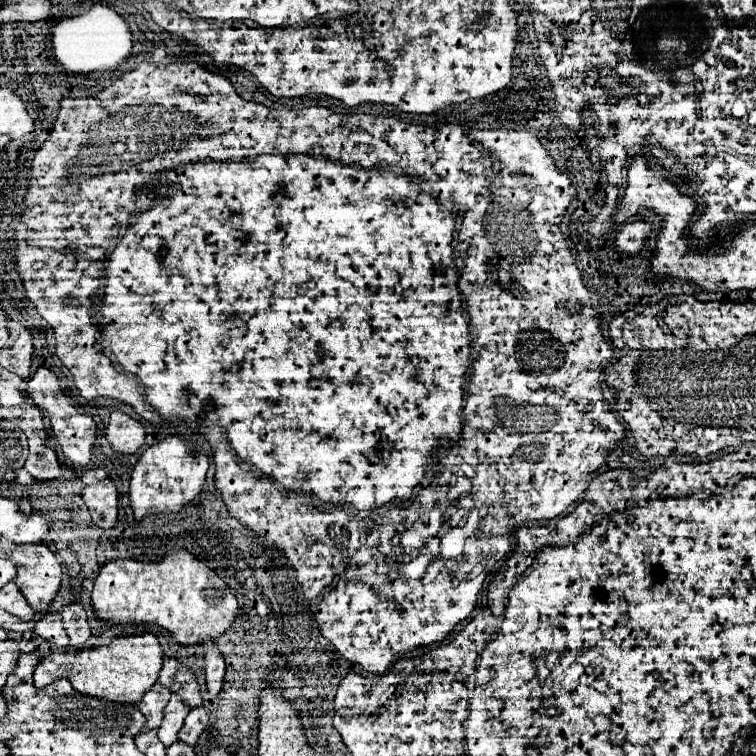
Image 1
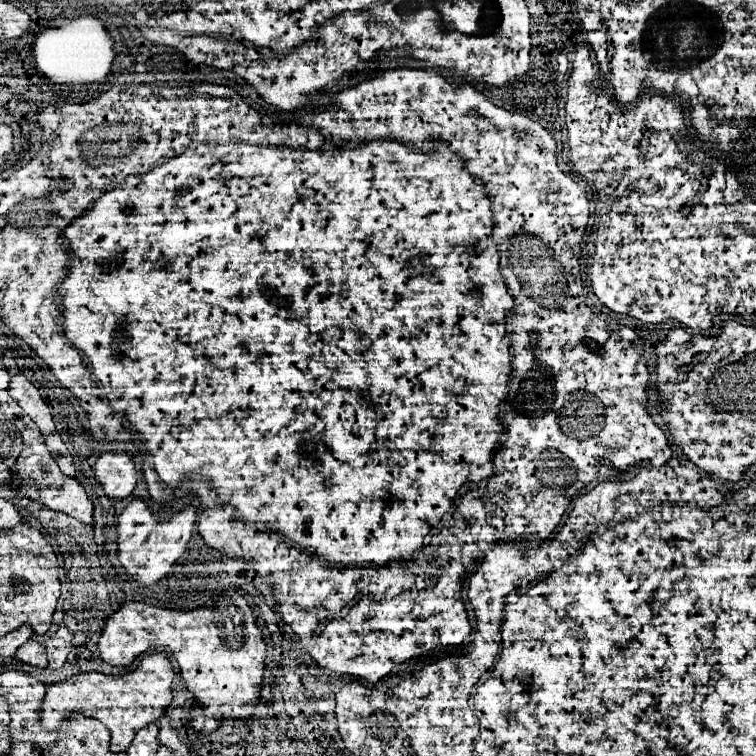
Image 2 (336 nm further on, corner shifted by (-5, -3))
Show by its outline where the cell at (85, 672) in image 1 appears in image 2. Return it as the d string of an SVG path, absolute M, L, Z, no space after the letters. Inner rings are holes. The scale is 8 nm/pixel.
M150 653L140 659L138 667L130 673L122 675L104 675L104 673L78 673L62 683L52 683L46 689L42 711L40 711L40 725L46 731L54 731L60 725L60 719L64 719L70 713L84 713L88 717L94 717L102 721L110 733L112 733L112 745L110 749L114 753L126 751L136 735L138 729L154 723L160 719L164 709L172 703L172 679L174 679L174 667L168 659L168 655L162 653Z

